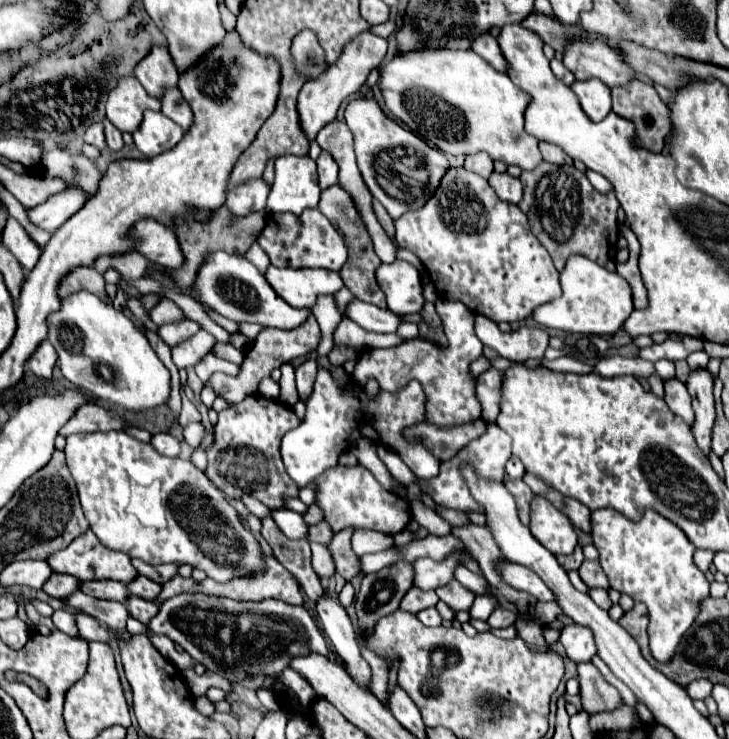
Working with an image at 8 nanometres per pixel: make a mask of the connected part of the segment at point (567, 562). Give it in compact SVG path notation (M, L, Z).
M579 545L575 547L575 553L573 553L573 555L569 555L569 557L559 555L559 557L557 557L559 565L561 565L565 571L577 571L577 569L581 567L583 559L585 559L585 557L583 557L583 551L581 551L581 547L579 547Z

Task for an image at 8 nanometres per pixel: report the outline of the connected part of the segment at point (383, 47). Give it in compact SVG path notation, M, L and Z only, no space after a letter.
M371 31L359 33L343 47L339 59L327 71L323 71L317 79L311 79L303 85L297 107L299 107L301 127L311 139L315 139L315 135L319 133L323 125L331 123L337 117L337 109L343 103L343 99L347 99L351 93L357 93L361 89L367 75L381 65L381 61L385 59L385 53L387 53L387 39L373 35Z

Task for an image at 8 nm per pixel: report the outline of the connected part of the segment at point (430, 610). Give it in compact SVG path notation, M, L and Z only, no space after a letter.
M427 607L427 609L419 611L417 617L419 617L419 621L421 621L425 627L439 627L439 625L441 625L441 615L437 613L435 607Z

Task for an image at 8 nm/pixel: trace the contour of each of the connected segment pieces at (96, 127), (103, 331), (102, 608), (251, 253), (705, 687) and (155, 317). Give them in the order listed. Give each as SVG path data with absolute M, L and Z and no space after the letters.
M93 123L85 131L85 143L95 145L97 149L105 149L105 135L103 135L103 123Z
M77 291L75 295L67 295L61 299L59 311L53 311L47 317L47 339L55 347L61 363L61 371L65 379L69 379L75 387L83 387L83 391L91 391L97 399L113 401L131 411L153 409L169 399L169 371L159 361L155 351L151 349L147 337L135 329L135 325L121 313L115 311L111 303L103 303L97 295L87 291Z
M75 591L67 597L63 597L63 603L67 607L71 607L73 611L81 611L81 613L87 613L87 615L103 621L111 629L125 629L125 621L129 617L123 603L87 597L81 591Z
M253 243L253 245L251 245L244 257L257 267L261 273L269 267L269 257L267 257L267 253L265 253L257 243Z
M695 679L693 683L687 685L687 693L693 699L705 699L707 695L711 695L711 689L713 689L713 683L707 679Z
M161 299L151 311L149 311L149 317L155 325L167 325L167 323L173 323L173 321L181 321L185 319L181 309L169 301L169 299Z

